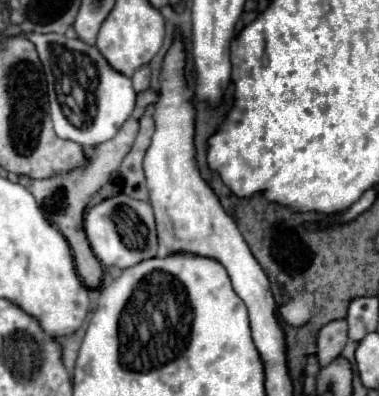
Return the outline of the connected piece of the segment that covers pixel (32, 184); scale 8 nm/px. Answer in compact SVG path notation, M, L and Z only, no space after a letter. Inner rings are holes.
M129 118L119 134L115 138L111 138L111 142L103 142L103 146L91 146L91 148L83 148L85 150L85 156L87 156L87 164L85 166L77 166L75 170L69 170L67 174L57 174L57 176L51 176L51 178L43 178L43 180L31 180L27 176L21 176L19 182L29 190L33 192L39 208L43 210L43 216L55 226L59 228L59 232L67 238L69 246L71 246L71 252L73 252L73 260L75 260L75 270L81 278L81 282L89 288L89 290L95 290L101 286L101 278L103 278L103 266L99 264L99 260L93 256L91 248L89 248L89 242L85 238L85 232L83 232L83 212L85 212L85 206L87 202L91 200L91 196L111 178L111 174L121 166L123 158L127 156L127 152L131 150L135 138L137 138L137 132L139 132L139 120L137 118Z

